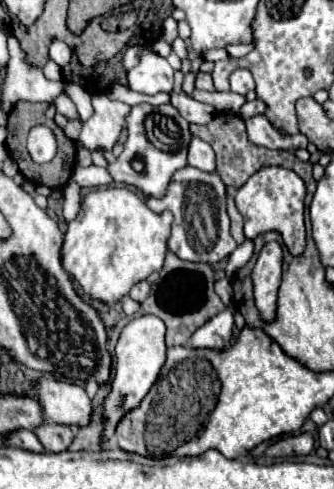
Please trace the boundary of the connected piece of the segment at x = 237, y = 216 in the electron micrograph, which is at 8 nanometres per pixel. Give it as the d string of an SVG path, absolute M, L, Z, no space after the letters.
M229 193L229 197L227 197L227 213L229 213L229 219L231 219L231 235L233 235L233 239L237 243L243 243L245 241L245 235L243 235L243 217L241 217L241 213L235 207L233 193Z

